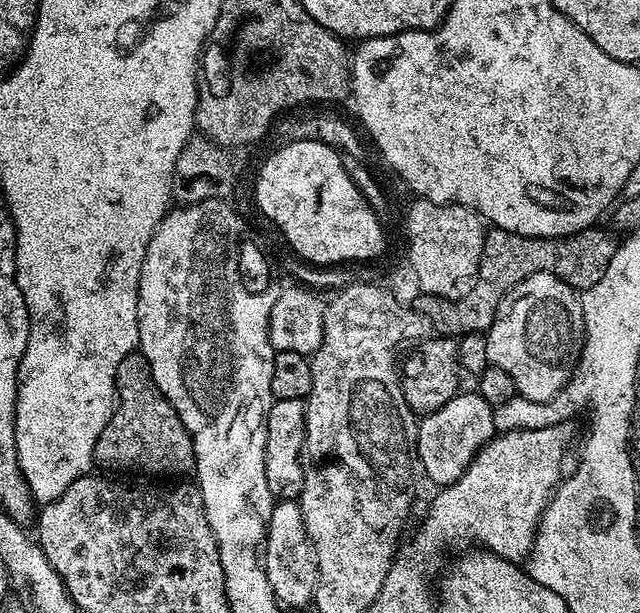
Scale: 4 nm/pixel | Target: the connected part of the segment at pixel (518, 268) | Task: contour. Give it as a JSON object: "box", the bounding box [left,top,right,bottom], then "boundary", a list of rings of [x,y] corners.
{"box":[412,228,616,339],"boundary":[[[491,228],[484,239],[472,291],[455,301],[422,293],[412,301],[412,307],[430,320],[435,334],[461,339],[469,333],[485,334],[507,291],[537,273],[552,275],[575,291],[591,289],[600,283],[600,279],[604,279],[604,271],[616,248],[616,241],[598,228],[582,229],[566,237],[525,237],[512,231]]]}

